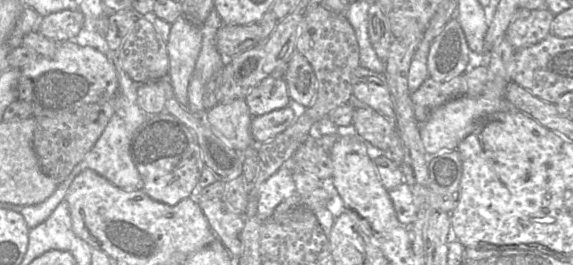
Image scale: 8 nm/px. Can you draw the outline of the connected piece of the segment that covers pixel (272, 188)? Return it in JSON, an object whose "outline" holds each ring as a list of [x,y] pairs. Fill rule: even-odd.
{"outline":[[[290,158],[260,187],[257,216],[261,223],[273,215],[281,202],[296,192],[293,180],[295,170],[295,163]]]}

